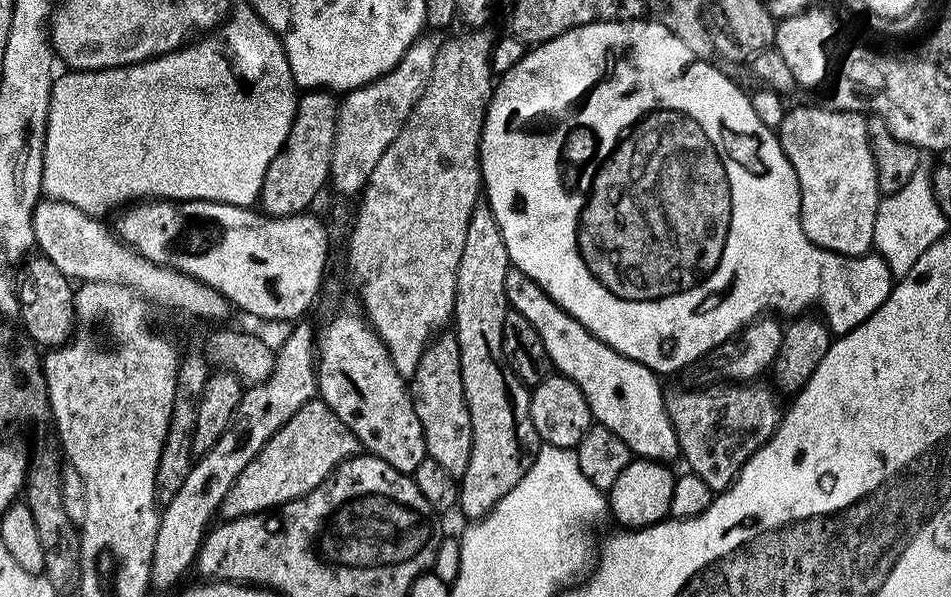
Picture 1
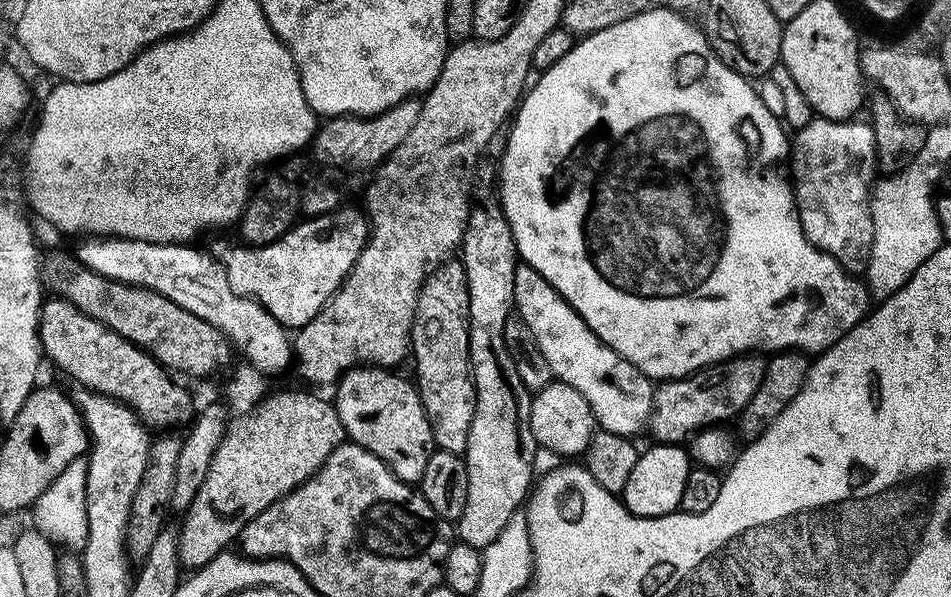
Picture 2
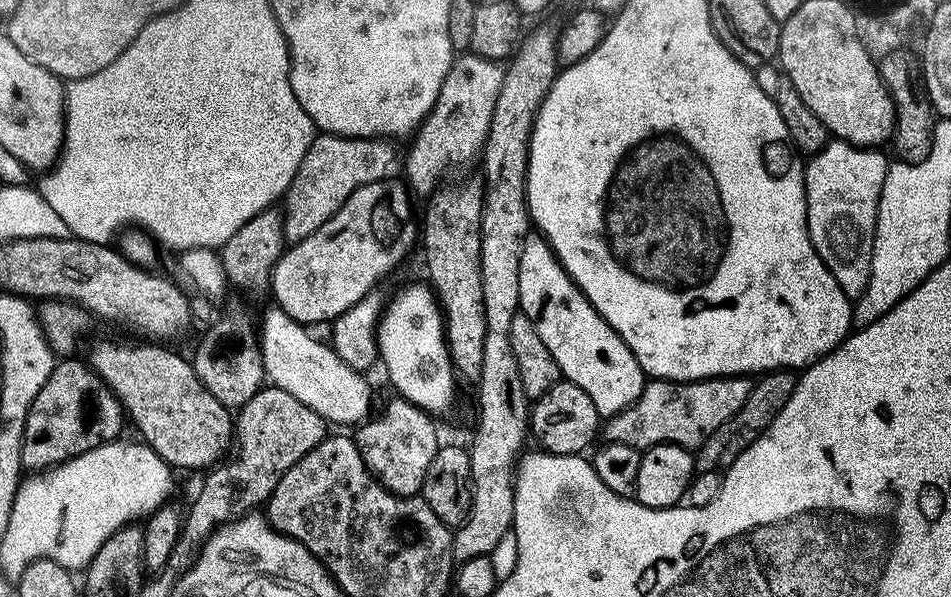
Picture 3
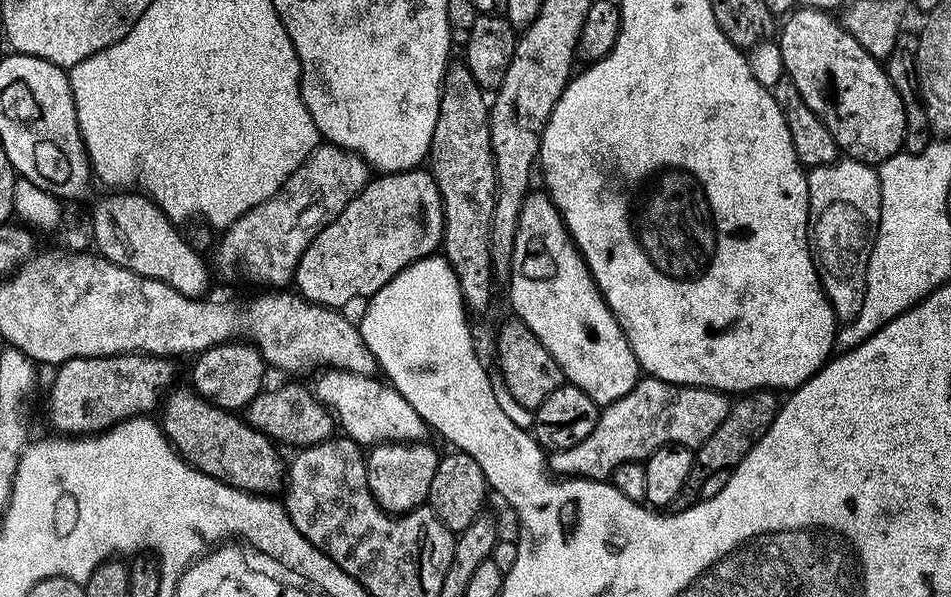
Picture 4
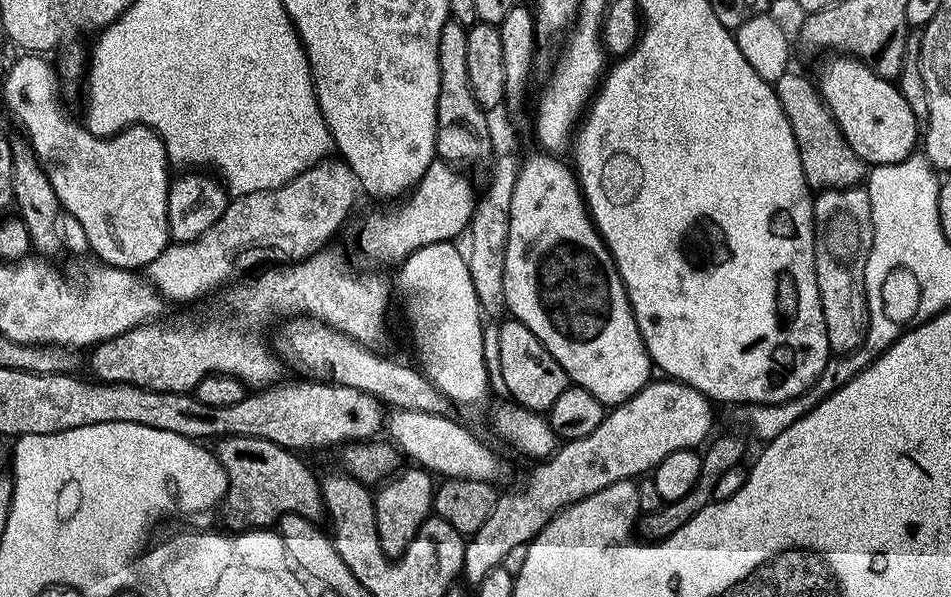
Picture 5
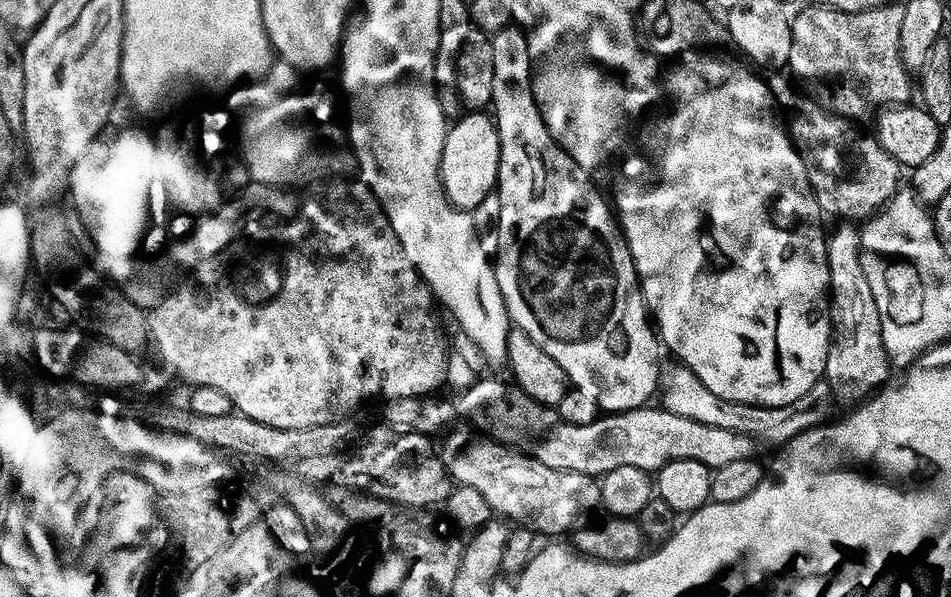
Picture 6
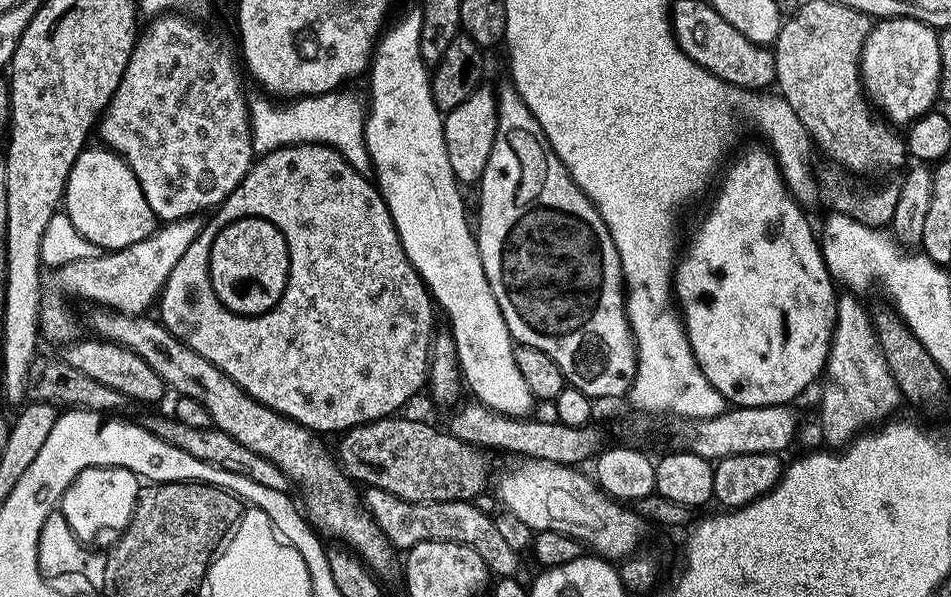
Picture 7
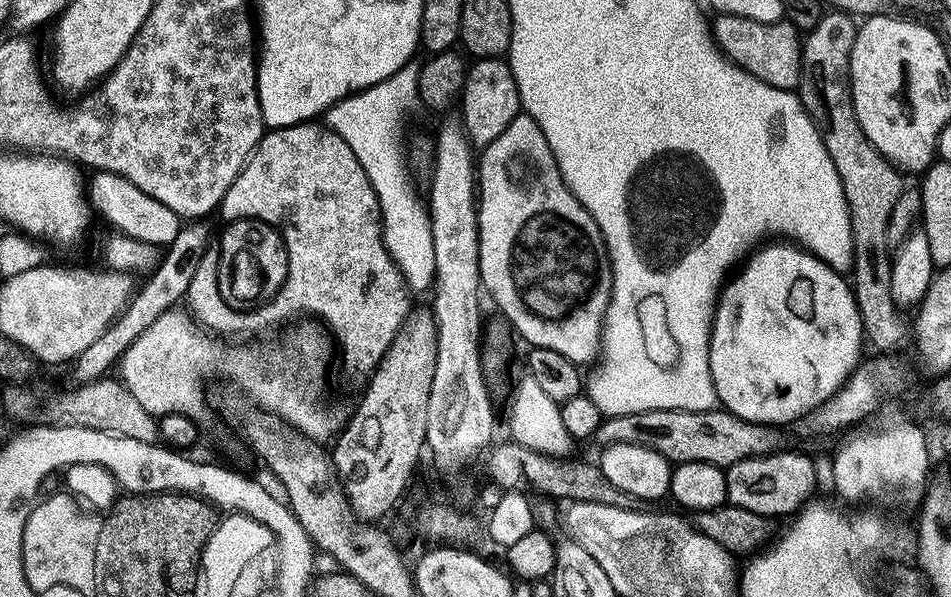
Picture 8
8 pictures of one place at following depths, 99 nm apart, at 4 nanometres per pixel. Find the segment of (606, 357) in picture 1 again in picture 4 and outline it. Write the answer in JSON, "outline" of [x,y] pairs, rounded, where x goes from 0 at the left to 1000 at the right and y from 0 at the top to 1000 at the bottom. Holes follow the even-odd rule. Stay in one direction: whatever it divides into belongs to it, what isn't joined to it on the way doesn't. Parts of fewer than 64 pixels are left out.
{"outline":[[[560,320],[551,333],[549,358],[545,369],[545,385],[540,399],[540,419],[538,420],[538,452],[536,471],[538,477],[534,482],[534,496],[538,501],[538,516],[542,528],[578,586],[583,606],[593,623],[596,642],[608,647],[625,675],[632,680],[645,677],[650,667],[662,660],[662,653],[674,635],[675,618],[669,606],[669,596],[656,558],[652,541],[646,533],[640,519],[635,496],[629,486],[629,479],[623,464],[623,454],[612,432],[612,425],[601,404],[601,394],[597,390],[597,380],[593,377],[593,367],[589,355],[580,342],[580,333],[571,320]]]}

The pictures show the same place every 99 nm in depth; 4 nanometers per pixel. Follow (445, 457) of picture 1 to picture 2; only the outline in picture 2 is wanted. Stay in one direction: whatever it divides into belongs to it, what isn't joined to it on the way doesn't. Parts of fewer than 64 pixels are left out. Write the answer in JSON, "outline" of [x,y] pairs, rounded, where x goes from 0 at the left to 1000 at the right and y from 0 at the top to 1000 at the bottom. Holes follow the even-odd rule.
{"outline":[[[472,432],[462,449],[453,451],[444,486],[440,492],[437,531],[433,541],[432,595],[437,596],[437,655],[444,667],[444,680],[450,695],[454,742],[464,757],[488,759],[494,734],[494,714],[501,685],[501,642],[496,637],[496,580],[494,566],[494,486],[490,472],[490,452],[483,434]]]}

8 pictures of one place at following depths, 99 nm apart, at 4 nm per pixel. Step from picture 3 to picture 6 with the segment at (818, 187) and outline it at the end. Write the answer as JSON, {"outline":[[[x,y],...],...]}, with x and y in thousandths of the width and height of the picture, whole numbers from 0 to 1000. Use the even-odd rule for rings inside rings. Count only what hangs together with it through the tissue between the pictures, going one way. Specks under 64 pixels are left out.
{"outline":[[[887,372],[883,379],[873,389],[869,402],[875,564],[871,575],[865,635],[878,668],[880,663],[896,680],[935,635],[936,605],[927,573],[923,514],[916,492],[913,461],[904,439],[904,392],[895,374]]]}

